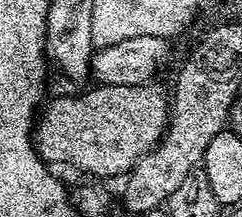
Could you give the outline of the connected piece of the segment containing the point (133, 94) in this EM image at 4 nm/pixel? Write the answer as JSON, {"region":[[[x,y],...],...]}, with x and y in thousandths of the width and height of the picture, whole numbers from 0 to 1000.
{"region":[[[566,382],[554,392],[417,392],[368,429],[318,447],[240,447],[198,502],[182,562],[161,562],[140,650],[186,747],[269,742],[314,779],[351,779],[397,816],[479,816],[496,793],[541,783],[595,705],[620,700],[657,664],[702,553],[702,447],[661,392]]]}

